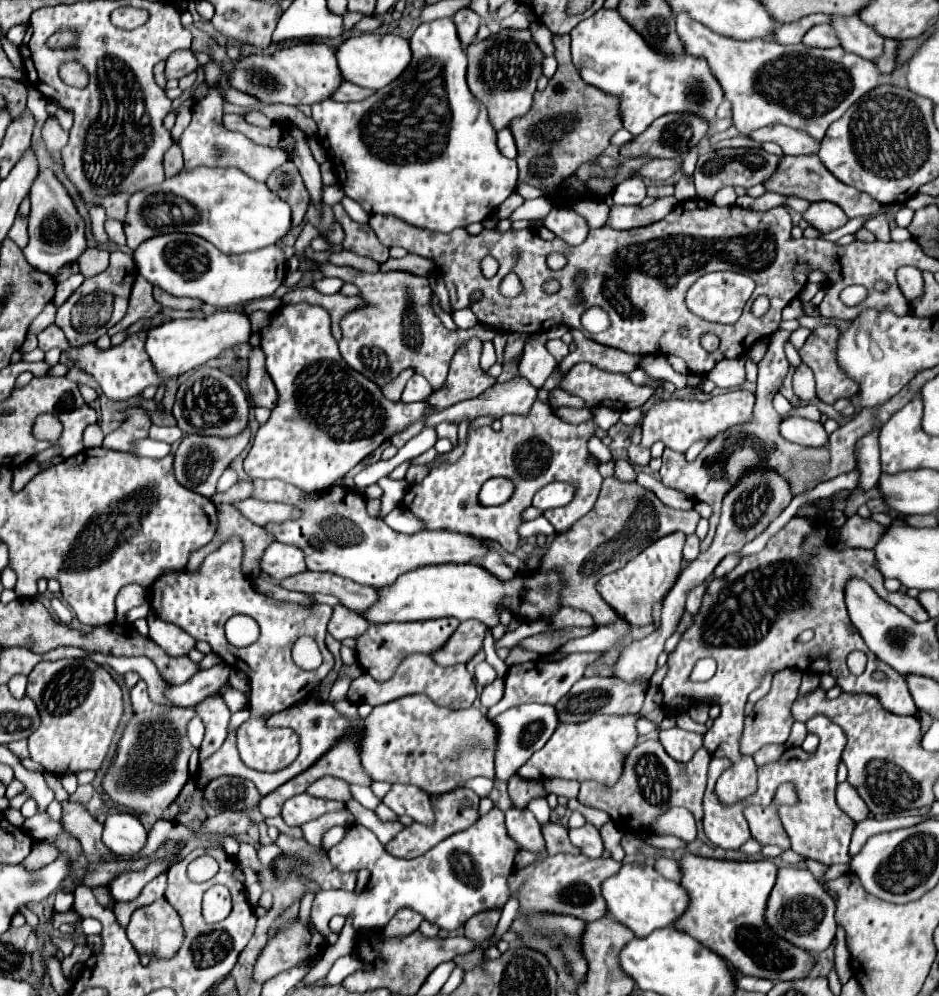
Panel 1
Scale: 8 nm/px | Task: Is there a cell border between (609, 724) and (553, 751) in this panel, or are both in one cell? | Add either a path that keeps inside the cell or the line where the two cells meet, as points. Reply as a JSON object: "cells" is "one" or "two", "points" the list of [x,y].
{"cells":"one","points":[[583,742]]}

